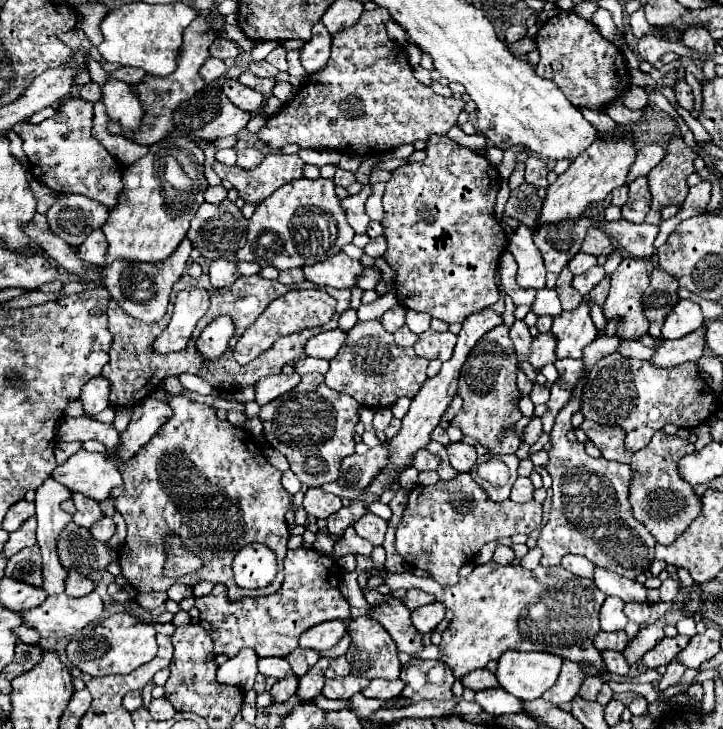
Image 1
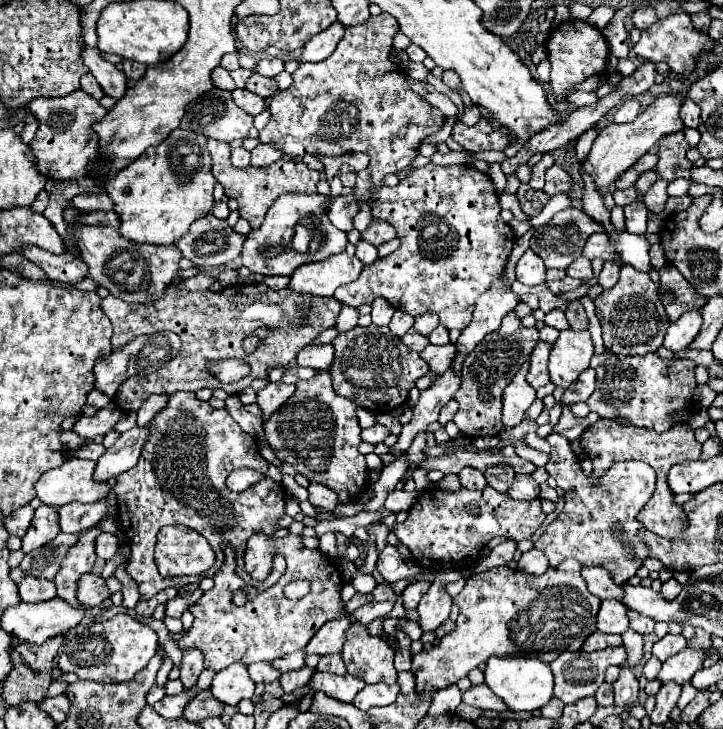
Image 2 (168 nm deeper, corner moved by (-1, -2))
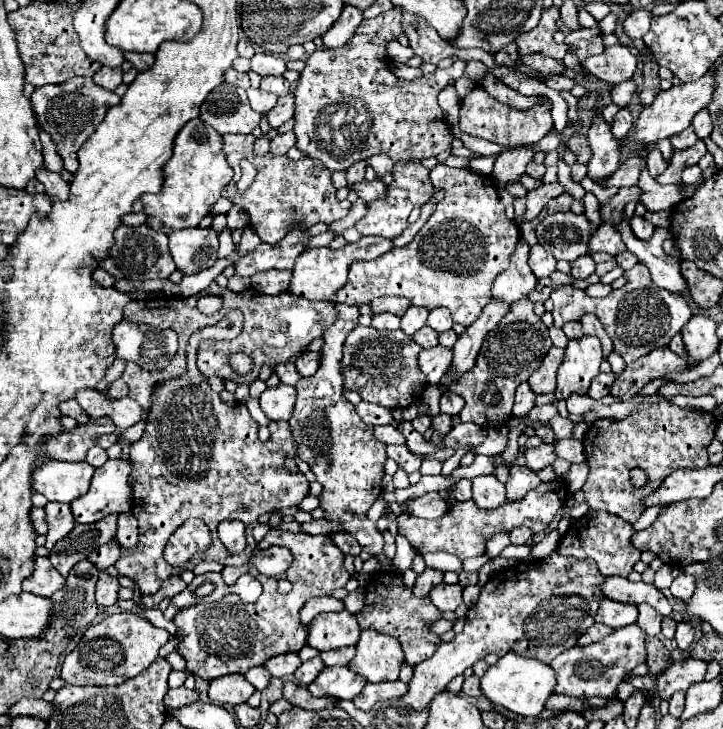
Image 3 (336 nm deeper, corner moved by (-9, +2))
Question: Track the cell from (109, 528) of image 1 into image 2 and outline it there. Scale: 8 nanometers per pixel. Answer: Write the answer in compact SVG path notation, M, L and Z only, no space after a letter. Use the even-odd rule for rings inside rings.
M99 534L95 538L95 550L101 560L111 560L117 554L117 536L115 534Z

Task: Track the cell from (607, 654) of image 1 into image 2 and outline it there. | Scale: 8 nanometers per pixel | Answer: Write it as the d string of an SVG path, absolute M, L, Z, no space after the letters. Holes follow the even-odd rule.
M621 668L621 678L613 684L615 688L615 704L617 706L633 706L639 696L639 682L629 668Z

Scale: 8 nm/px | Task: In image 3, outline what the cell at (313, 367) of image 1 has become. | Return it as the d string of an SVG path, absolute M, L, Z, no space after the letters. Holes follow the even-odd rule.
M293 362L275 366L275 372L277 372L277 376L281 378L283 384L297 384L301 380L301 374L297 374L297 368L295 368Z

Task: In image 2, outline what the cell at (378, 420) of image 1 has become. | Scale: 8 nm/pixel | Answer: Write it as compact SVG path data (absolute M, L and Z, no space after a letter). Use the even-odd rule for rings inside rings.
M375 424L375 426L371 426L371 428L365 428L363 434L361 434L363 442L369 442L369 444L381 444L387 436L389 436L389 430L385 430L385 428L379 426L379 424Z

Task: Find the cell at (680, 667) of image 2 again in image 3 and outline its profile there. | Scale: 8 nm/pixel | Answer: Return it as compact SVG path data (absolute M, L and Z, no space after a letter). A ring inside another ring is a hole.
M683 656L675 660L667 670L663 670L657 678L659 696L669 700L677 690L687 690L693 682L701 682L705 678L707 662L691 656Z

